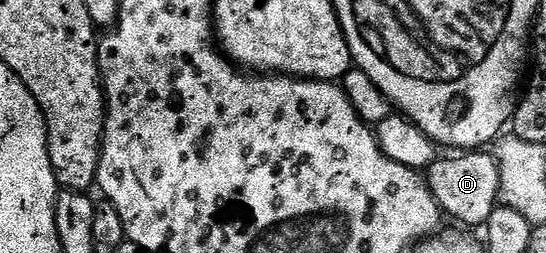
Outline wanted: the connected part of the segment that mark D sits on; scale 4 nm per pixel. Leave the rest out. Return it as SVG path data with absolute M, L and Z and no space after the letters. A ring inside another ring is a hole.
M469 151L451 155L449 159L438 158L426 170L425 179L444 214L471 227L484 226L501 199L499 164L494 154L487 151Z

